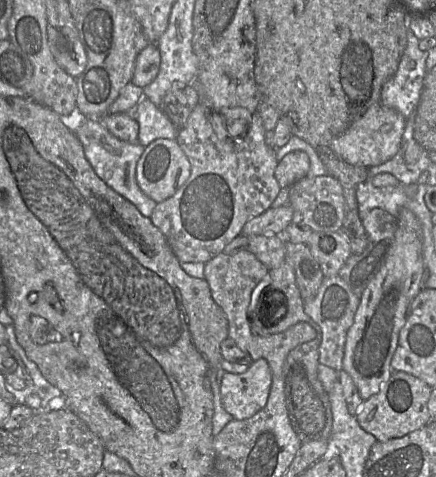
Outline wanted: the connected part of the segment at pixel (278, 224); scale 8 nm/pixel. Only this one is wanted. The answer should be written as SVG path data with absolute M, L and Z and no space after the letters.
M289 204L277 208L270 207L262 214L248 220L242 228L242 234L275 234L284 237L287 226L292 223L292 217L293 209Z

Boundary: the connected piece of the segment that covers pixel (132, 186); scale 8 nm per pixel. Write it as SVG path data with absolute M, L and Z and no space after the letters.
M86 119L73 131L84 148L87 160L96 174L114 191L130 201L142 215L151 218L158 203L149 198L139 187L136 180L137 162L145 147L139 142L129 143L112 135L101 120Z

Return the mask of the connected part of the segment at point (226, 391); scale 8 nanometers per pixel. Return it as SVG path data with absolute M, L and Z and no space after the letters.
M265 359L252 361L242 374L224 372L219 385L223 408L236 420L252 417L266 405L271 382Z

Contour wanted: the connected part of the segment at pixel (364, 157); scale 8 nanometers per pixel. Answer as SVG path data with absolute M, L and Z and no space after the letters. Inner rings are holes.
M381 102L370 106L343 133L332 141L332 150L345 162L366 168L378 166L390 160L399 150L406 119L395 109Z

